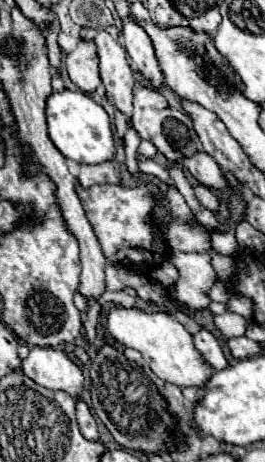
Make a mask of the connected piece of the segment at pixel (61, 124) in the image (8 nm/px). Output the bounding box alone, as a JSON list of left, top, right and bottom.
[47,91,115,165]

